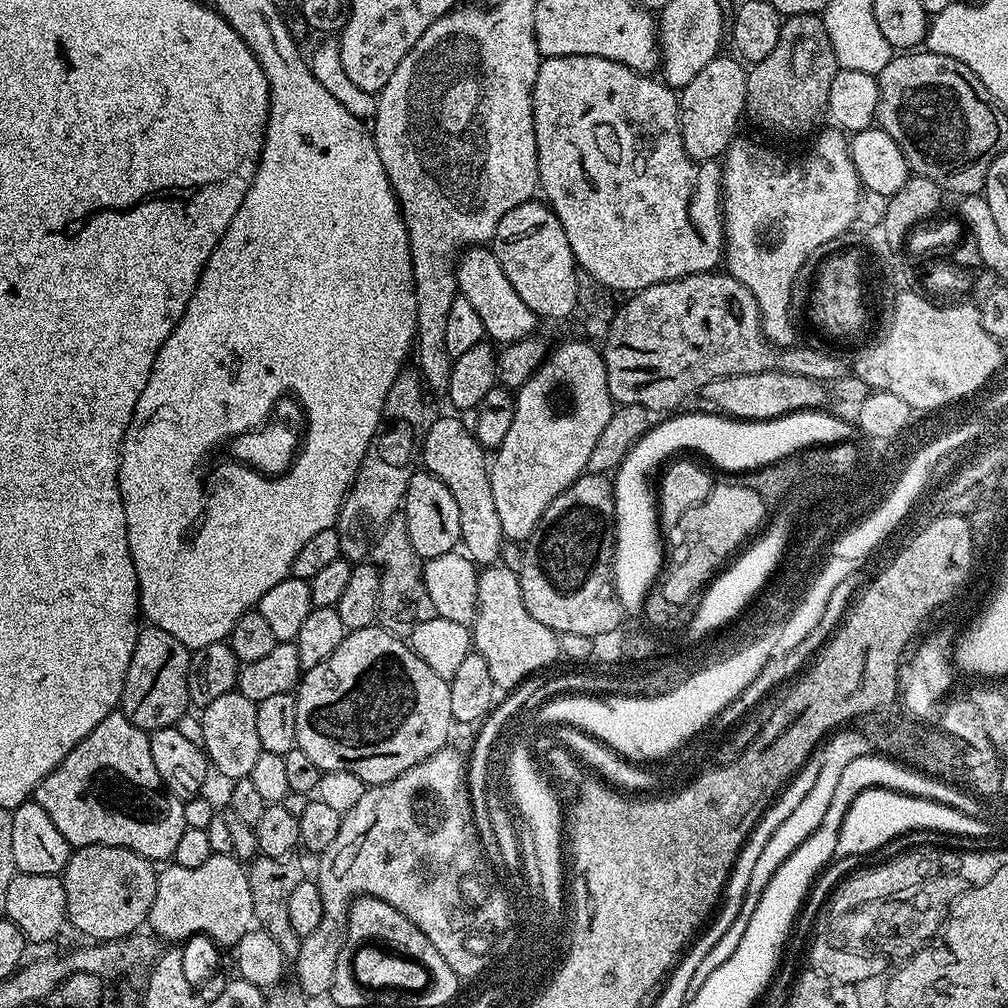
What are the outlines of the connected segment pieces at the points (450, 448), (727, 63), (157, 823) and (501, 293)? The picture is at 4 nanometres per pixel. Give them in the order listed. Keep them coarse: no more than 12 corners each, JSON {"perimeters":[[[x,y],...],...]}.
{"perimeters":[[[456,416],[427,425],[419,459],[458,502],[477,566],[505,543],[490,460]],[[715,56],[679,93],[682,146],[716,160],[745,119],[748,74]],[[111,712],[37,786],[69,845],[172,857],[184,800]],[[491,247],[464,249],[456,291],[493,341],[537,331]]]}

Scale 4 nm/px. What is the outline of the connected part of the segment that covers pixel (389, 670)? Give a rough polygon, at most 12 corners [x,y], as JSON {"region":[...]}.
{"region":[[384,626],[294,692],[296,747],[385,784],[449,743],[449,681]]}

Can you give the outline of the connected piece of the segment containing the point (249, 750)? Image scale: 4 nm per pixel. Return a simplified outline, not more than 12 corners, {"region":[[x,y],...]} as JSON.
{"region":[[257,701],[203,705],[202,749],[235,782],[258,762]]}

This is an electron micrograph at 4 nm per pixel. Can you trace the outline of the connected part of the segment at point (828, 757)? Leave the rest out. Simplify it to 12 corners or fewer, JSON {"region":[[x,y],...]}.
{"region":[[836,730],[818,779],[770,834],[730,930],[690,977],[686,1001],[738,950],[770,878],[822,826],[846,762],[869,755],[860,730]]}

